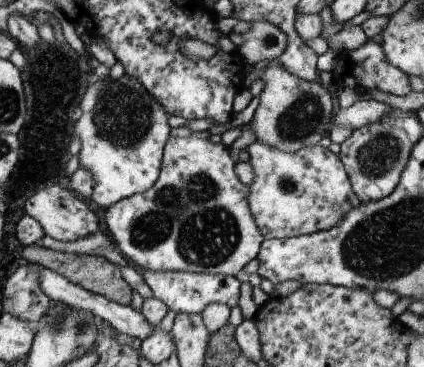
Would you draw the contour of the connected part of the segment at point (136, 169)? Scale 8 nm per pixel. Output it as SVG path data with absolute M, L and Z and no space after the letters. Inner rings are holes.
M127 74L117 80L107 76L87 86L81 101L82 115L75 126L75 137L81 138L79 162L94 180L91 199L97 206L107 209L121 199L144 193L160 176L162 154L167 139L171 137L167 125L169 115L164 106L141 84L139 79Z

